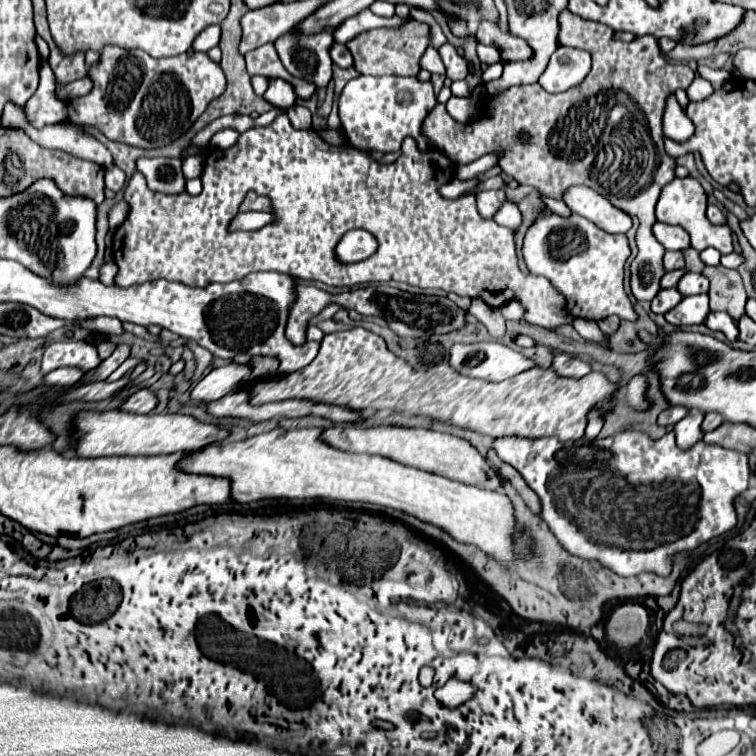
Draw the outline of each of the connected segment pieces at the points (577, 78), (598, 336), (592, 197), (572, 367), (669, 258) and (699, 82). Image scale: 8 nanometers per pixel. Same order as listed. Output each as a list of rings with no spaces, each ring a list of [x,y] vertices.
[[[559,46],[549,60],[547,70],[541,74],[539,84],[547,92],[565,92],[577,86],[589,72],[591,58],[587,52],[577,48]]]
[[[575,320],[575,330],[579,333],[581,338],[585,338],[585,340],[591,340],[591,342],[601,342],[601,340],[605,340],[605,336],[601,334],[601,330],[596,322],[589,322],[589,320]]]
[[[571,186],[563,194],[563,202],[583,218],[591,220],[599,228],[611,234],[625,234],[631,228],[631,218],[623,210],[615,208],[607,198],[591,190],[589,186]]]
[[[555,354],[551,368],[559,376],[569,376],[569,378],[581,378],[591,372],[591,366],[587,362],[573,358],[573,356],[567,356],[567,354]]]
[[[665,252],[663,258],[663,266],[665,270],[675,270],[675,268],[685,268],[685,260],[681,252]]]
[[[697,76],[697,78],[691,82],[691,86],[687,88],[687,96],[689,96],[691,102],[705,100],[705,98],[711,96],[711,94],[713,94],[713,86],[711,86],[711,82],[705,80],[705,78],[701,78],[701,76]]]

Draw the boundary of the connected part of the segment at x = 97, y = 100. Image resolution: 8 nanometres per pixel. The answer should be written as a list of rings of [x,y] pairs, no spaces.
[[[105,46],[99,56],[101,60],[89,68],[93,92],[77,98],[75,108],[67,108],[69,120],[79,126],[93,126],[109,140],[137,148],[161,148],[183,136],[205,112],[207,104],[213,98],[219,98],[227,86],[221,66],[213,64],[205,52],[197,52],[193,48],[187,50],[187,54],[179,54],[175,58],[151,58],[143,50]]]

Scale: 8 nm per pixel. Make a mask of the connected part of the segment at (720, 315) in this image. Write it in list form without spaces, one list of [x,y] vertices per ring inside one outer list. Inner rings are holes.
[[[709,312],[709,314],[707,314],[707,320],[705,320],[705,326],[707,326],[711,332],[723,332],[729,342],[733,342],[733,340],[737,338],[737,334],[739,334],[737,324],[735,324],[735,322],[731,320],[731,316],[725,314],[725,312]]]

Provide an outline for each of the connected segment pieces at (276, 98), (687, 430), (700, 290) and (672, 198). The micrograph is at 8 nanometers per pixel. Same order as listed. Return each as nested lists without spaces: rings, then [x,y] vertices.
[[[269,80],[269,88],[263,98],[279,110],[289,110],[295,104],[295,92],[285,80]]]
[[[691,410],[691,414],[687,414],[683,420],[679,420],[675,424],[675,436],[677,436],[677,446],[687,450],[691,448],[695,442],[699,442],[703,438],[701,432],[701,422],[703,422],[703,414]]]
[[[685,272],[683,278],[677,284],[677,290],[683,296],[691,296],[691,294],[705,294],[709,290],[709,282],[703,274],[695,274],[695,272]]]
[[[691,176],[675,178],[661,192],[661,198],[657,202],[657,220],[663,222],[663,224],[673,224],[673,226],[685,228],[687,234],[691,236],[691,246],[695,250],[705,250],[705,248],[713,246],[721,254],[731,254],[733,244],[731,244],[729,226],[727,224],[711,224],[705,216],[705,208],[707,208],[707,198],[705,198],[705,190],[699,184],[699,180],[695,180]]]

